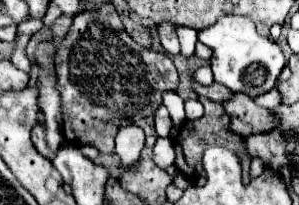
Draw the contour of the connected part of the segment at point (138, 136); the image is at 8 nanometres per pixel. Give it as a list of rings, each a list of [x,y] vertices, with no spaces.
[[[128,124],[128,126],[120,128],[120,132],[118,132],[114,152],[122,154],[122,162],[130,164],[130,162],[138,160],[142,146],[144,146],[144,130],[136,124]]]

